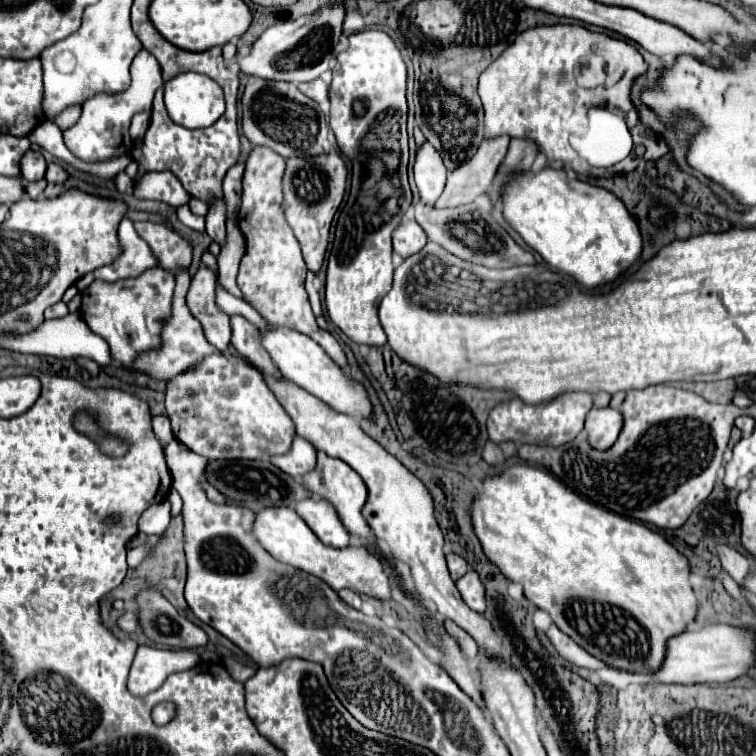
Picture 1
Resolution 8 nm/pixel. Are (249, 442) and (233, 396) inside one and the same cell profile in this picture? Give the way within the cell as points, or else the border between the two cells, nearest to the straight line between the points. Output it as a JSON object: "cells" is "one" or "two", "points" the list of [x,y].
{"cells":"one","points":[[245,419]]}

